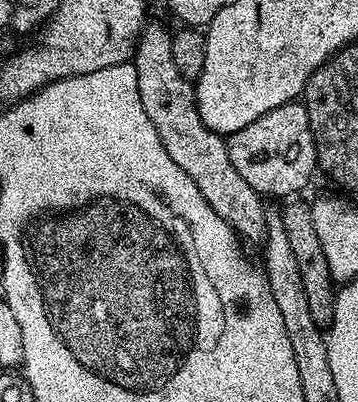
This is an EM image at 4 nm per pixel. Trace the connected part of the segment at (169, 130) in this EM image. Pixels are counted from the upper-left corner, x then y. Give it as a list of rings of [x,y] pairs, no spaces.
[[[147,26],[134,49],[132,70],[136,85],[140,89],[144,113],[148,113],[148,121],[156,125],[156,133],[164,149],[168,149],[168,157],[172,157],[172,161],[176,161],[176,165],[180,165],[180,169],[184,169],[184,173],[192,177],[196,189],[204,193],[204,201],[212,205],[212,209],[234,230],[239,240],[247,244],[261,244],[268,218],[267,212],[264,213],[262,209],[263,200],[257,191],[251,189],[248,181],[244,181],[244,177],[236,173],[232,160],[228,158],[226,139],[210,131],[208,125],[204,125],[194,96],[195,84],[180,77],[180,69],[176,69],[172,61],[170,36],[169,30]]]

